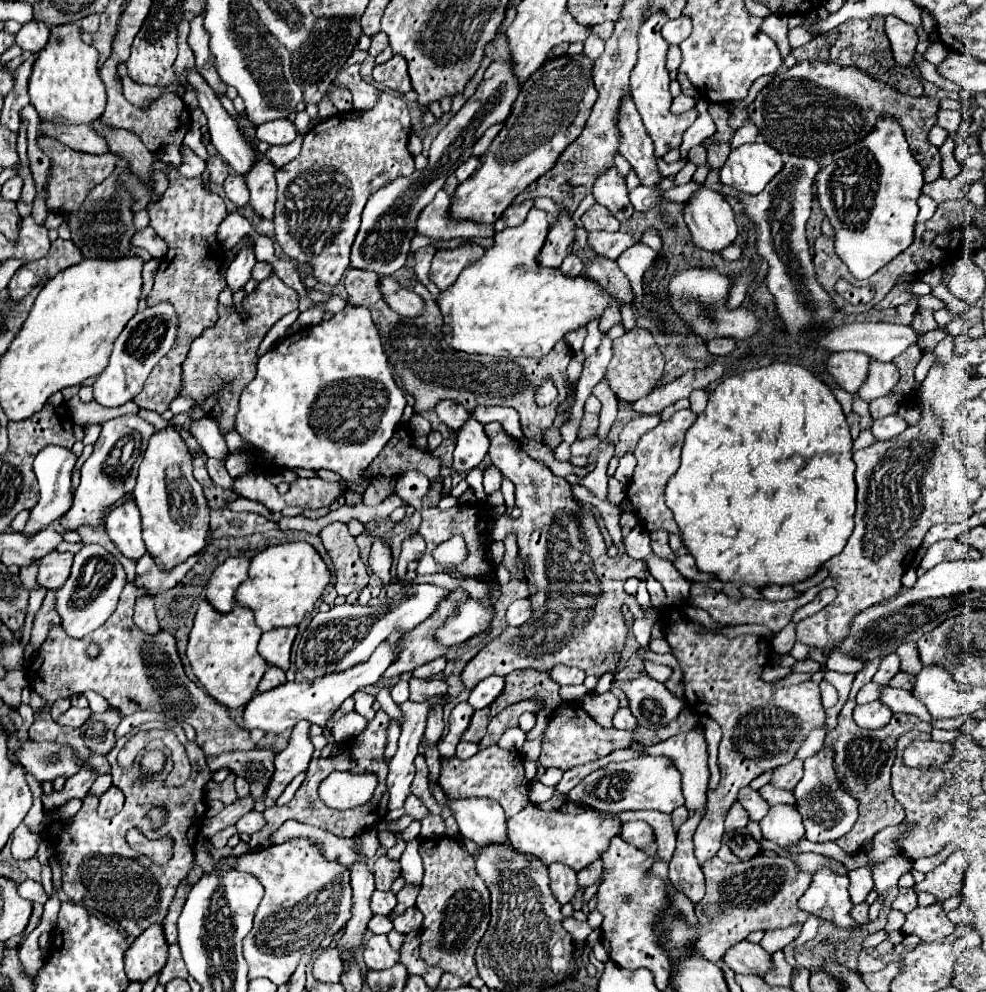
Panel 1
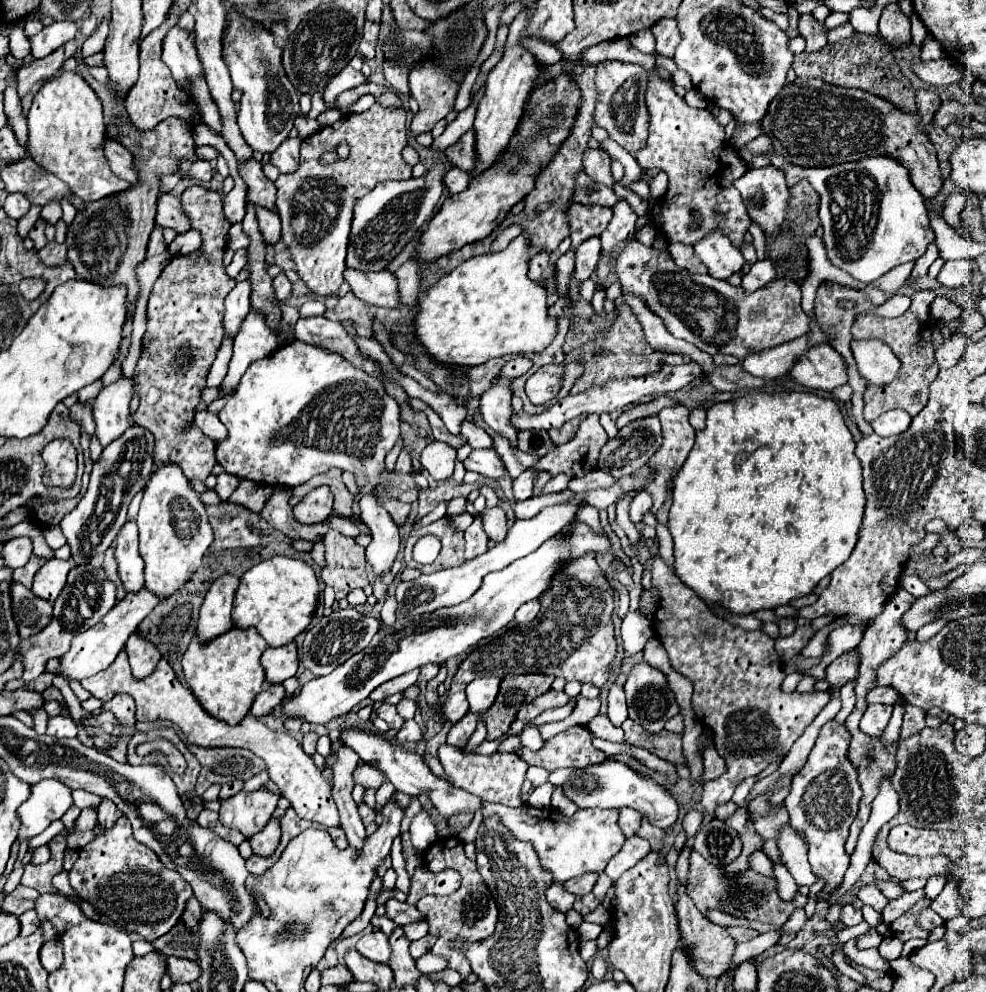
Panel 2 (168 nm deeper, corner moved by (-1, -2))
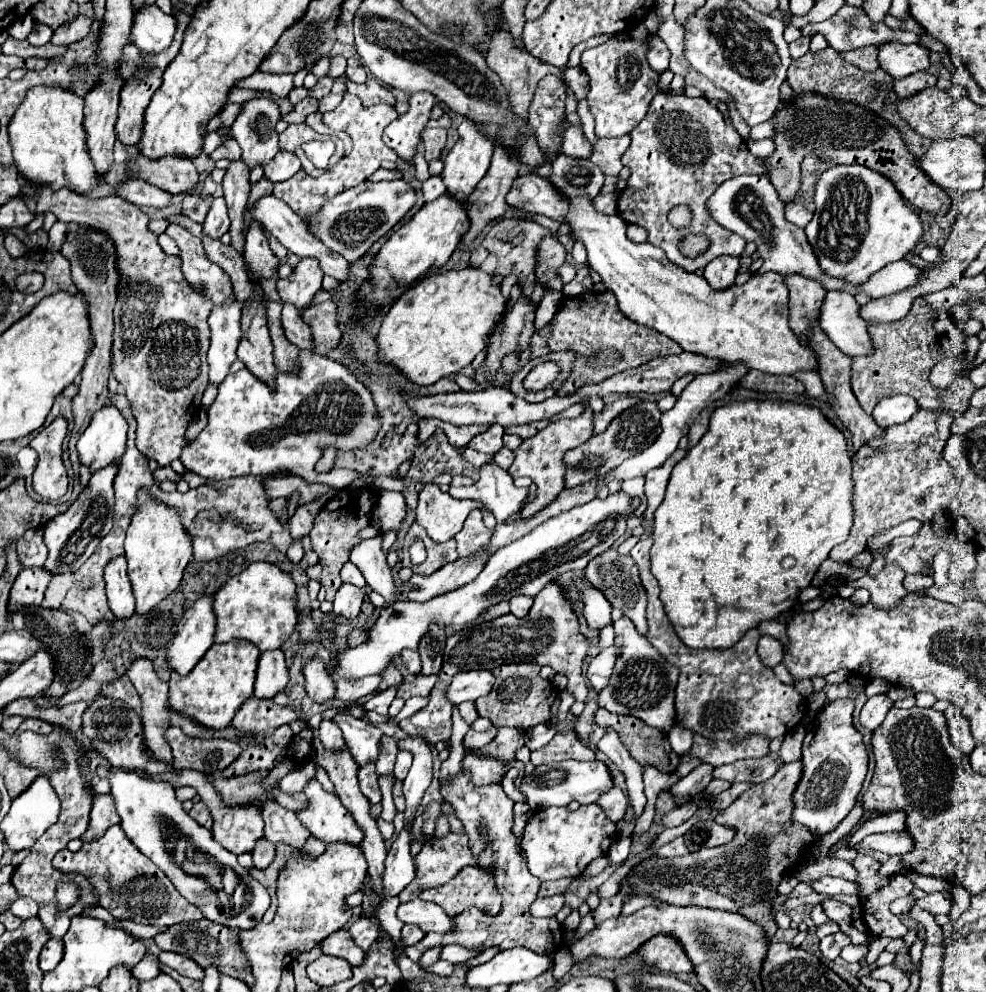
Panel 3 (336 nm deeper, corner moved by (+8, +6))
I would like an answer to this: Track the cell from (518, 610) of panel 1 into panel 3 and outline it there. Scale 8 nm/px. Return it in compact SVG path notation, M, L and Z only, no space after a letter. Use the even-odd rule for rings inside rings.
M514 596L510 600L510 612L518 618L524 618L528 614L532 602L534 602L534 598L530 598L530 596Z

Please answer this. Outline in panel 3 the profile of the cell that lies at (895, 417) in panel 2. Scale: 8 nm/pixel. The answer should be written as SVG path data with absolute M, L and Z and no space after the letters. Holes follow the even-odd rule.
M904 394L886 396L876 404L872 418L878 422L878 426L888 428L888 426L906 422L916 410L918 410L918 404L912 396L904 396Z

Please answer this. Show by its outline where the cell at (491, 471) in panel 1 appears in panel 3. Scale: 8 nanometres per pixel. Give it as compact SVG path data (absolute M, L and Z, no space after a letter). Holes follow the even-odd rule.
M590 406L584 408L584 412L578 416L578 418L572 418L572 420L556 420L552 424L548 424L544 430L540 430L534 438L528 438L522 442L522 446L518 450L514 450L516 454L516 460L508 470L509 474L512 474L512 478L520 478L520 476L528 476L534 480L534 484L538 486L538 496L534 500L534 504L526 506L522 512L520 512L520 518L528 518L532 516L534 512L542 510L544 506L548 506L554 496L564 488L564 476L566 476L566 464L564 464L564 454L572 448L578 448L582 446L584 442L588 442L592 436L594 436L594 412Z

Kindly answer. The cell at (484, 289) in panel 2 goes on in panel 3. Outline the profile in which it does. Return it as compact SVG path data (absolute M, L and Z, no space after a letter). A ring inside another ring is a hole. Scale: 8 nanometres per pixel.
M466 266L460 270L448 270L442 274L432 274L412 284L404 296L400 296L390 312L384 316L380 332L376 336L380 348L380 360L394 364L404 376L416 384L434 384L436 380L460 372L468 366L476 354L486 348L484 338L502 322L502 316L508 306L508 298L502 296L498 284L494 284L494 274L482 272L476 266Z

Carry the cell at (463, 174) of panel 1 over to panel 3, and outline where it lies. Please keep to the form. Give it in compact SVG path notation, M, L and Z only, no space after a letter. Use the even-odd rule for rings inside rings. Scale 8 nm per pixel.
M430 176L424 186L422 186L422 194L424 194L424 200L430 202L430 200L436 200L438 196L446 194L446 186L442 182L442 176Z

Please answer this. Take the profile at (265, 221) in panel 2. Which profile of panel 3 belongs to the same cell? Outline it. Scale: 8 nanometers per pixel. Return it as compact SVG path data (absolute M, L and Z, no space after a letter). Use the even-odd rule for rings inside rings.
M256 220L250 222L246 234L246 248L244 248L244 262L254 272L254 278L270 278L278 268L278 258L272 254L268 246L268 238L264 234L264 226Z

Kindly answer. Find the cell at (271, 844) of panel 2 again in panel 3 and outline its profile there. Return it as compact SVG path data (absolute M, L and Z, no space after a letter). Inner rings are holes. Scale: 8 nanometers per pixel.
M260 838L252 850L252 860L256 868L266 868L272 860L274 860L274 846L270 846L270 842L266 842L266 838Z

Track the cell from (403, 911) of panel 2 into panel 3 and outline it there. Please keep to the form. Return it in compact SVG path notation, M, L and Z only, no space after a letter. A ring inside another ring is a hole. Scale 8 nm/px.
M420 898L400 904L396 916L402 922L420 926L424 932L448 932L452 928L452 918L446 916L446 912L440 906Z

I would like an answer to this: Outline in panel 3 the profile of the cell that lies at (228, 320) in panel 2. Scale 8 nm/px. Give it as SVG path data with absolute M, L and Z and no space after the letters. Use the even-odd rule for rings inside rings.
M234 298L234 302L226 302L226 306L214 306L208 318L210 326L210 350L208 350L208 366L210 366L210 382L220 384L230 364L236 360L236 348L240 340L240 314L242 302Z

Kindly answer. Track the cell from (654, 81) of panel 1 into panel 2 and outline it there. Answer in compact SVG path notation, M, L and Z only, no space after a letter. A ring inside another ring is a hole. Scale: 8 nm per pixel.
M651 70L649 74L649 138L645 148L635 152L633 156L641 168L657 168L669 176L669 188L659 202L661 214L659 226L655 230L667 240L667 244L681 242L689 246L695 246L713 230L719 230L731 240L735 248L741 248L743 234L749 230L749 218L739 192L733 188L733 182L749 170L747 162L743 162L741 154L737 154L733 146L725 142L725 128L715 122L713 114L707 108L689 108L687 102L675 94L669 82L657 78L655 70ZM691 210L697 210L703 218L701 228L693 232L689 230Z

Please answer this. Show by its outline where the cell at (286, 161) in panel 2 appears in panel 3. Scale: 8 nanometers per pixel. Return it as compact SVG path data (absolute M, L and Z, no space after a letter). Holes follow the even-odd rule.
M280 150L266 166L264 166L264 176L270 178L272 182L282 182L288 180L294 172L300 170L300 160L296 154L290 154L286 150Z

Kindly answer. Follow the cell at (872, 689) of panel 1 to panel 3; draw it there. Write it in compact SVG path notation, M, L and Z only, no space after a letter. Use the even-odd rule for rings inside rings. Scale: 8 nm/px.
M868 680L866 688L864 688L868 698L874 696L874 694L886 694L888 690L890 690L890 684L886 680Z

